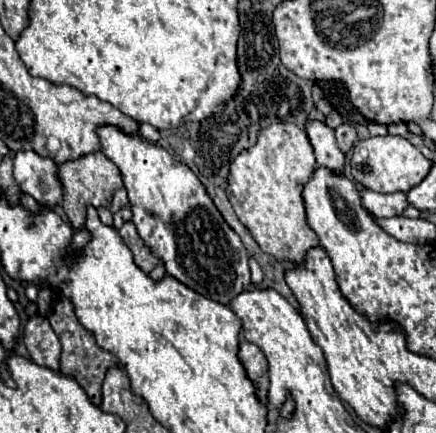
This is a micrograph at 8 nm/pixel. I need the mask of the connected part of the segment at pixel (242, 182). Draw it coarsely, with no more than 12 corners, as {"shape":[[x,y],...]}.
{"shape":[[294,123],[258,131],[226,195],[262,251],[302,263],[318,245],[302,183],[312,145]]}

